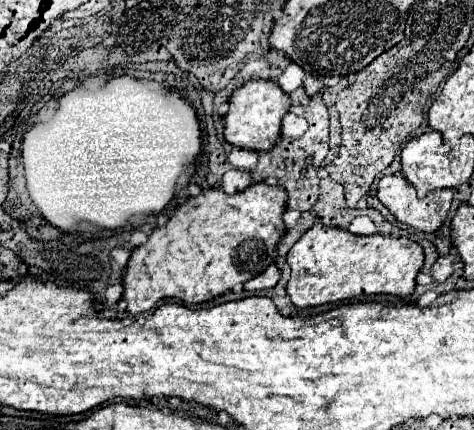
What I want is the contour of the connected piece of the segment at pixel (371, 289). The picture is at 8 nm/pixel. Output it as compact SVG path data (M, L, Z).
M316 223L290 249L288 265L292 267L292 275L286 291L292 303L302 309L358 295L408 297L414 293L416 275L424 265L424 253L418 243L406 237L360 237Z

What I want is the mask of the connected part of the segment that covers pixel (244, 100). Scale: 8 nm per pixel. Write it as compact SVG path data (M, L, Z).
M252 79L244 85L236 87L228 99L228 113L224 117L224 137L230 145L254 149L254 151L270 151L280 137L280 121L284 113L290 109L290 97L274 85L274 81Z

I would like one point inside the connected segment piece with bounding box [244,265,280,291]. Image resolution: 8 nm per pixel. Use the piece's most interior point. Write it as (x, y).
(269, 278)

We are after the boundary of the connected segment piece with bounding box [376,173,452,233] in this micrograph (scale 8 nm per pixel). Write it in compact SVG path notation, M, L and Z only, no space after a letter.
M400 173L382 177L380 183L378 183L378 193L376 195L378 195L380 203L396 217L396 221L406 223L406 225L410 225L414 229L420 229L424 233L434 233L444 223L444 219L448 215L448 209L450 209L450 203L452 203L452 191L450 189L432 191L424 199L418 199L414 187Z

